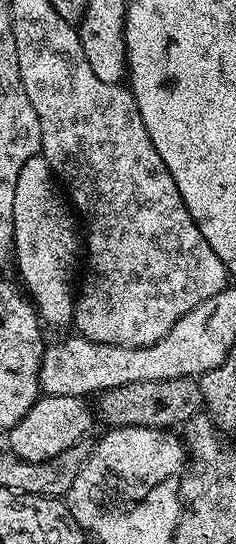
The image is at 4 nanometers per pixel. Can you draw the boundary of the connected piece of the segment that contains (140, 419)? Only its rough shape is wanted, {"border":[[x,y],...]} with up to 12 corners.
{"border":[[194,377],[109,388],[104,427],[179,428],[204,409]]}

